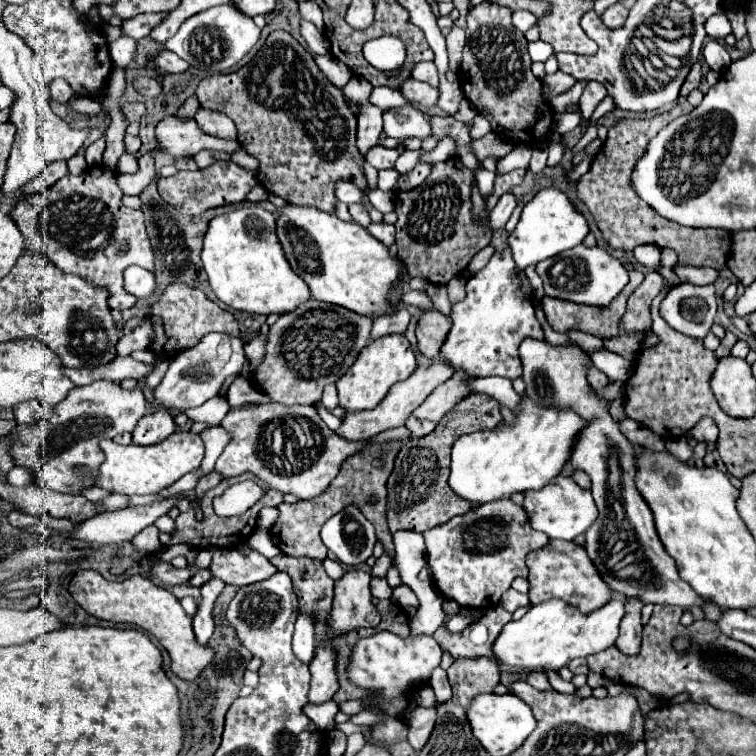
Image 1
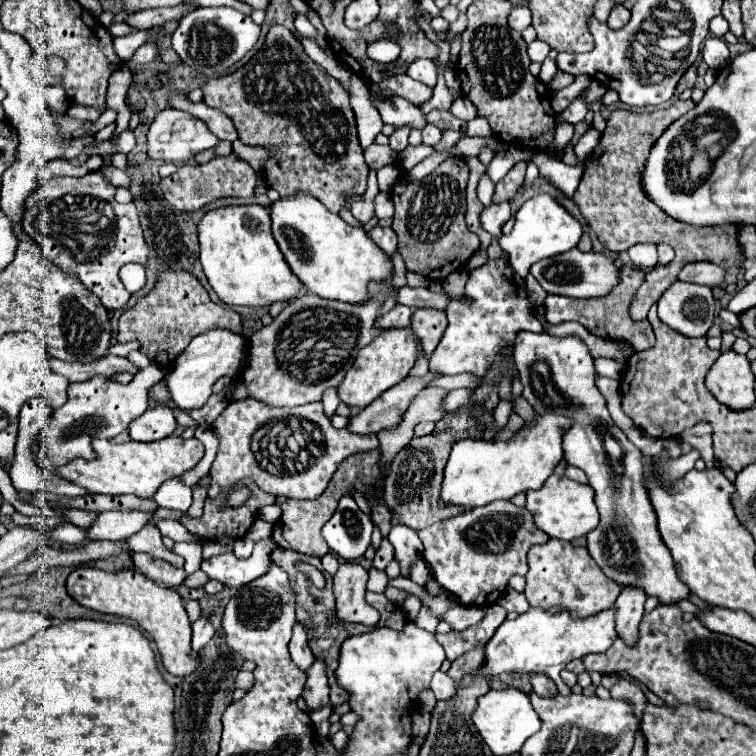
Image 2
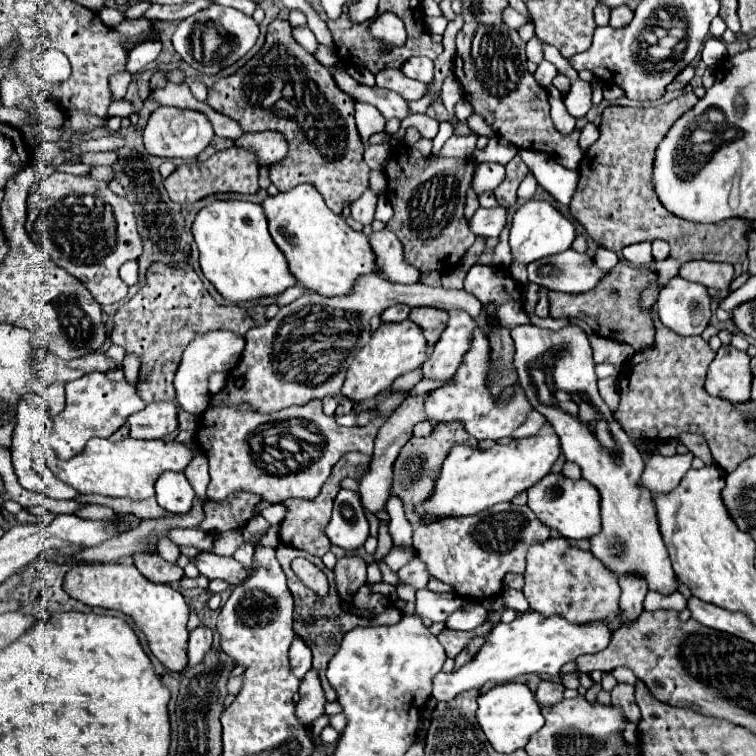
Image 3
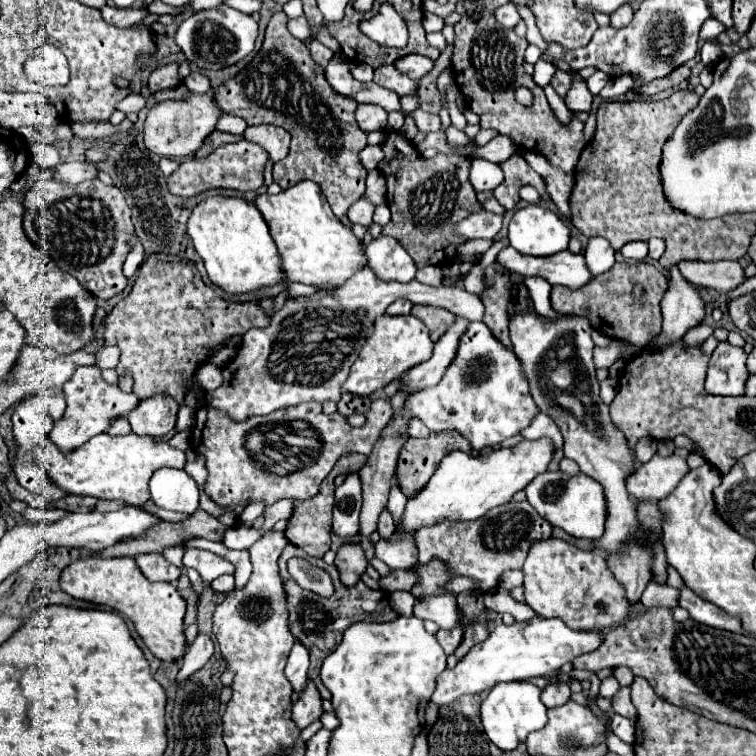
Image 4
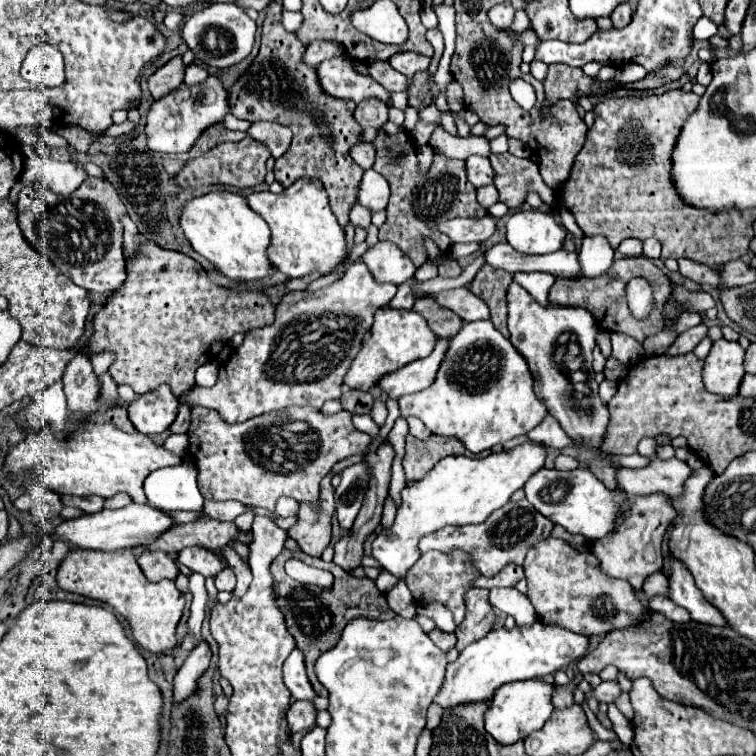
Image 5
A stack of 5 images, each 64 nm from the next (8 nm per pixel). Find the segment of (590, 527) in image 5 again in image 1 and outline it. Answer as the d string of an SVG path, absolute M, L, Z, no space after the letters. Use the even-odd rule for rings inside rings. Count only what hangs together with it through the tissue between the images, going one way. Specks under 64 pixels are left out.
M556 476L540 490L524 492L524 510L528 514L528 522L534 530L544 532L548 538L560 540L574 540L576 536L584 534L596 520L596 506L590 490L580 488L572 478Z

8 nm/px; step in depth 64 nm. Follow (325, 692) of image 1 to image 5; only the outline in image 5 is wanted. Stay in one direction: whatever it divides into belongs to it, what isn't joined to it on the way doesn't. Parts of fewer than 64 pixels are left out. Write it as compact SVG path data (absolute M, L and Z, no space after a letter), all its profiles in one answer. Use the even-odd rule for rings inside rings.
M296 700L286 714L288 726L292 726L292 734L314 726L316 724L316 712L318 710L316 710L312 700Z

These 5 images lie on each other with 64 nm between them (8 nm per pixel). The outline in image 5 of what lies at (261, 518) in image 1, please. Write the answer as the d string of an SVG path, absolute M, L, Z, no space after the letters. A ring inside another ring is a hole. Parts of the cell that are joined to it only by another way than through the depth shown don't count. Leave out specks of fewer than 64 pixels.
M280 498L278 502L276 502L276 508L274 508L274 512L276 512L276 516L296 516L296 512L298 512L298 502L296 500L292 500L292 498Z

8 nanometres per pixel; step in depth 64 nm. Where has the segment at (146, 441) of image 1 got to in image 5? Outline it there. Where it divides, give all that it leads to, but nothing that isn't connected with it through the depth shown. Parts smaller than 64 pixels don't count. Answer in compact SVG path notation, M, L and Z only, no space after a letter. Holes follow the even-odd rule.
M160 386L148 394L142 394L128 406L128 418L134 424L134 428L142 434L158 434L158 432L168 430L170 424L174 422L176 414L178 414L178 400L170 392L170 386Z

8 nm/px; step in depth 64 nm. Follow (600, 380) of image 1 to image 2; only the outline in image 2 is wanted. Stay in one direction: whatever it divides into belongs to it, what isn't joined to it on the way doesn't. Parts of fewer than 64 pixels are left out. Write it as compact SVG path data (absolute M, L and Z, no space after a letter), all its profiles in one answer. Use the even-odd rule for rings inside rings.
M596 374L596 386L600 390L600 394L606 398L608 402L608 410L612 414L612 418L618 422L624 418L624 412L620 408L620 388L618 388L618 380L612 380L612 378L604 378L604 376L598 376Z

